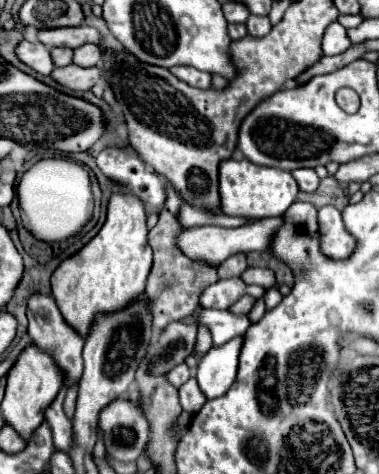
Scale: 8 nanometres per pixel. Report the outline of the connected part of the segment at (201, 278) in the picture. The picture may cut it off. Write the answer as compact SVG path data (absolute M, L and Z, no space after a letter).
M168 184L166 190L168 190L168 200L160 212L158 224L148 234L148 244L154 250L154 264L152 264L152 272L148 276L146 292L150 298L156 328L166 328L170 322L190 316L200 306L200 292L204 292L204 288L208 288L210 284L214 284L218 280L216 266L204 264L202 260L198 260L198 262L188 260L188 256L184 256L184 252L180 252L180 248L176 248L176 236L184 230L184 226L178 222L178 212L180 212L180 206L184 204L184 200L180 200L180 194L172 188L172 184Z

